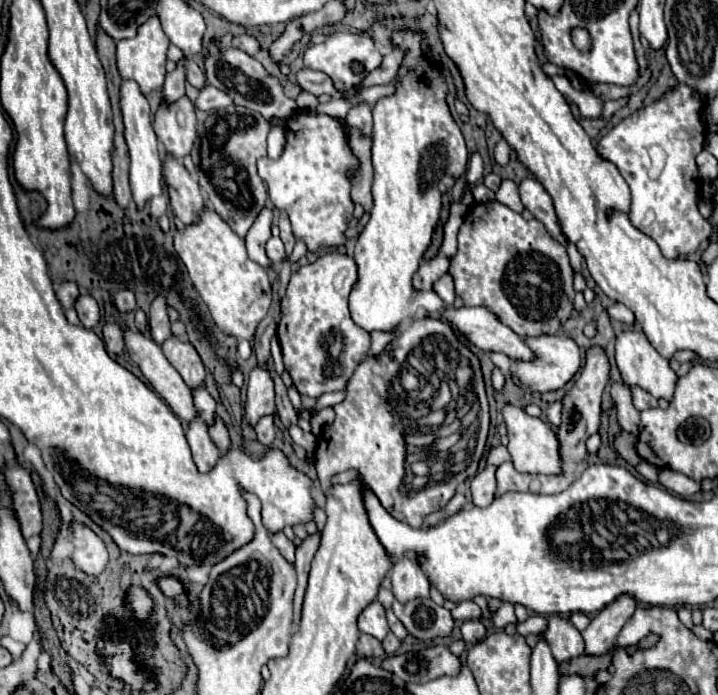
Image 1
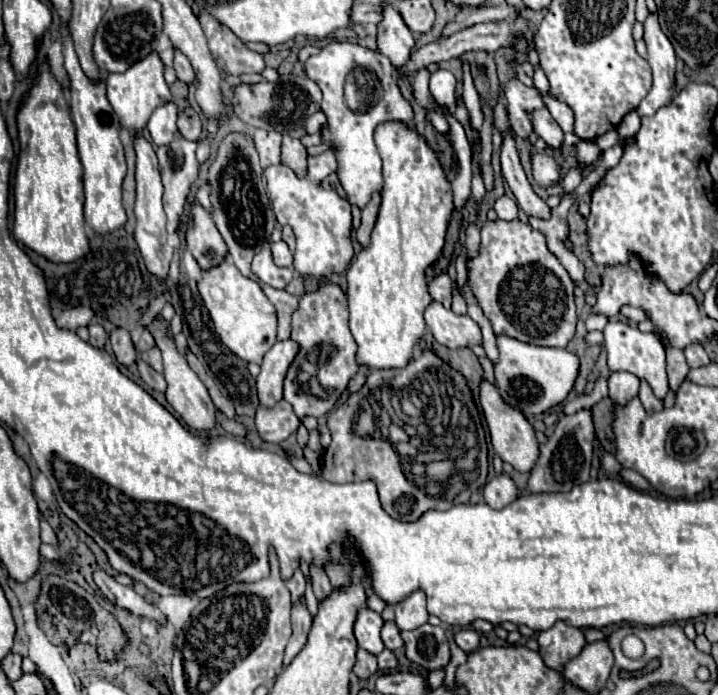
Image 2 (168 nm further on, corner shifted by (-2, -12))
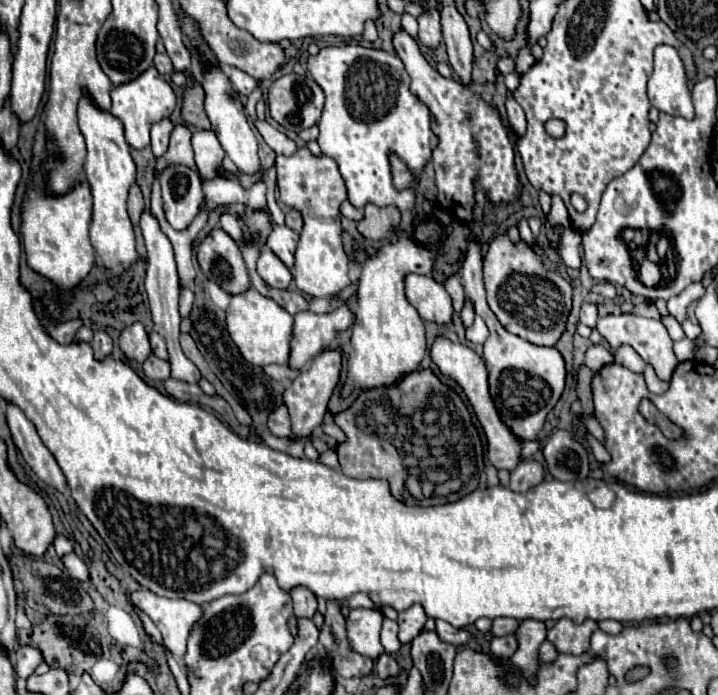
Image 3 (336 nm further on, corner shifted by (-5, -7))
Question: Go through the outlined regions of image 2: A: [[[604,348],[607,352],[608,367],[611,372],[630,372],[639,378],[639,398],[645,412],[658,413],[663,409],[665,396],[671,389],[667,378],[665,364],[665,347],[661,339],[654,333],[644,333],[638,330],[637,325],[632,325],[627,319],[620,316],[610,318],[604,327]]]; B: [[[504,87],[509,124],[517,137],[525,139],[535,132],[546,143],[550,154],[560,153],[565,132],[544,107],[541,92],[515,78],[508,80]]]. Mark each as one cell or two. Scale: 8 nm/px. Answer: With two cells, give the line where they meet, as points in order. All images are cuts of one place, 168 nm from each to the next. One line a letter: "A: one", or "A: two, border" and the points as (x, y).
A: two, border (641, 381), (643, 380), (662, 400)
B: two, border (543, 107), (536, 108), (529, 115), (533, 131)

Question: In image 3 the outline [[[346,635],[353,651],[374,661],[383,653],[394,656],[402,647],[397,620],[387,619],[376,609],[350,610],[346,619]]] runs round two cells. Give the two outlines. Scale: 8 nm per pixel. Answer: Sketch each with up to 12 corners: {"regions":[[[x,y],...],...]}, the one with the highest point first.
{"regions":[[[352,609],[346,635],[353,651],[374,661],[384,653],[383,614]],[[383,618],[380,641],[394,656],[402,647],[397,620]]]}

